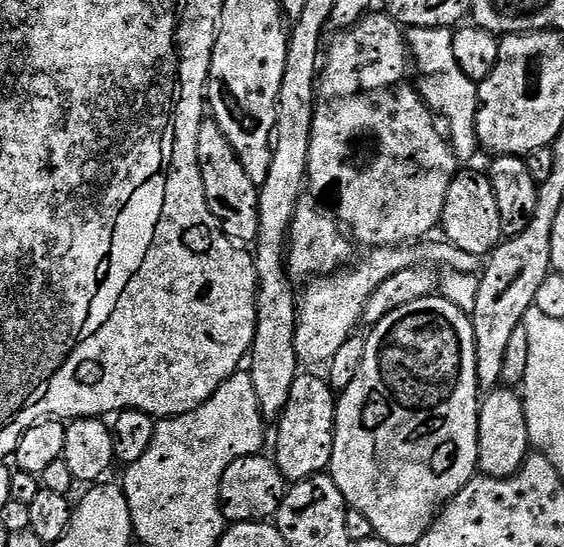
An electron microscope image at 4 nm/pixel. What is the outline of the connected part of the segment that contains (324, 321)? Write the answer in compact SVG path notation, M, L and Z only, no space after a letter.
M427 238L422 242L412 242L402 246L371 248L364 260L356 259L350 266L344 266L330 276L321 276L310 281L307 289L302 289L297 300L299 321L295 331L295 349L300 361L307 364L323 364L331 360L347 344L351 331L360 327L363 310L373 290L385 282L385 278L393 278L406 268L413 268L426 262L431 266L449 269L459 273L478 275L485 266L484 257L466 253L444 239Z

